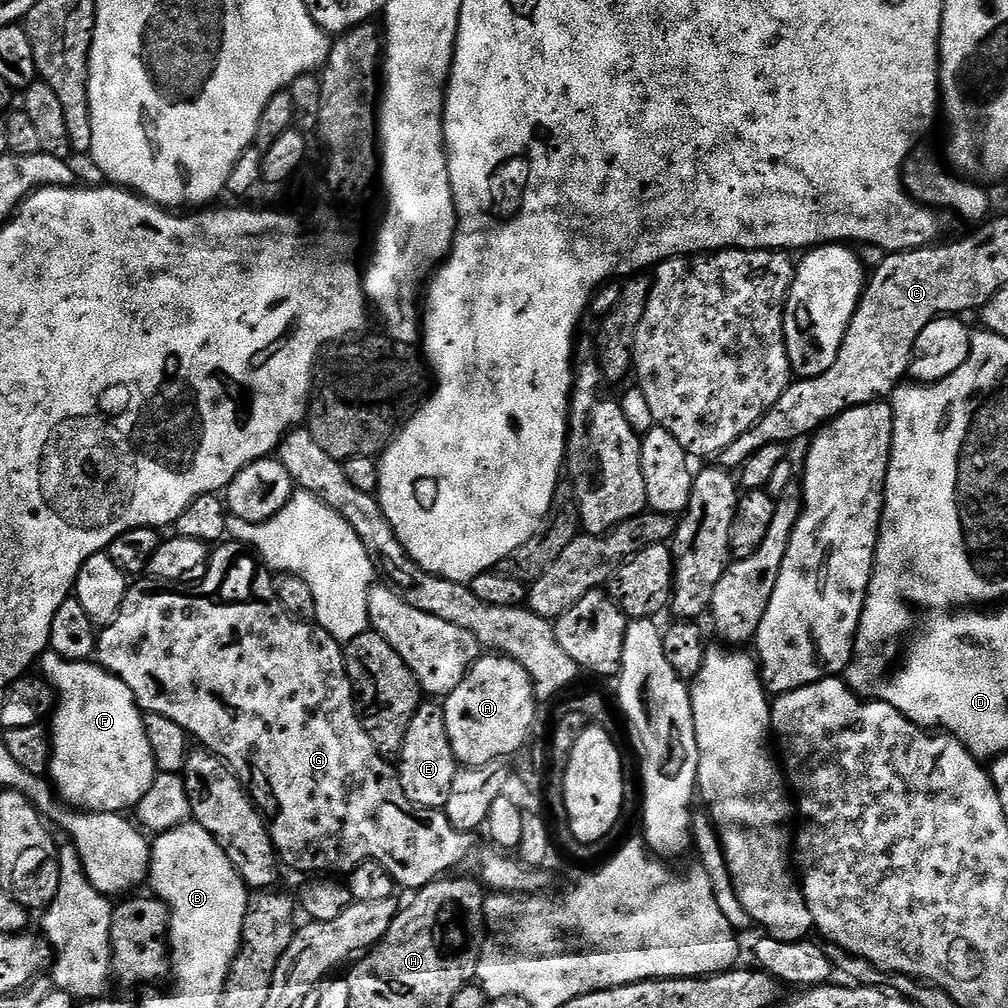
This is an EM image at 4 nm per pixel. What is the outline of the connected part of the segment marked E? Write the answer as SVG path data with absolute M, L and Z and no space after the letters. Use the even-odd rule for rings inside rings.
M436 702L421 703L414 714L414 722L410 722L410 730L406 730L406 742L398 757L398 775L406 798L418 806L443 810L457 771L450 738L446 734L443 707Z

